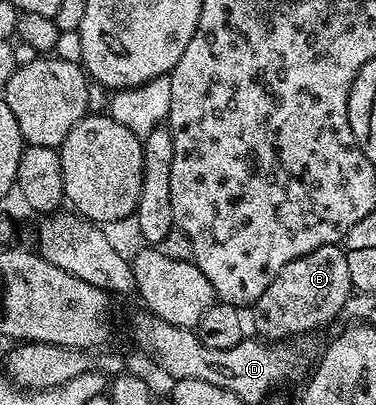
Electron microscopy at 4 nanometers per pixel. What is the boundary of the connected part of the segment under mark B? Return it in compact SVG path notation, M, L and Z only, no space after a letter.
M342 244L317 247L301 259L293 259L277 271L277 279L265 287L261 299L253 306L255 329L260 338L272 343L299 339L302 333L311 333L327 325L342 314L345 303L353 295L349 279L349 259Z

